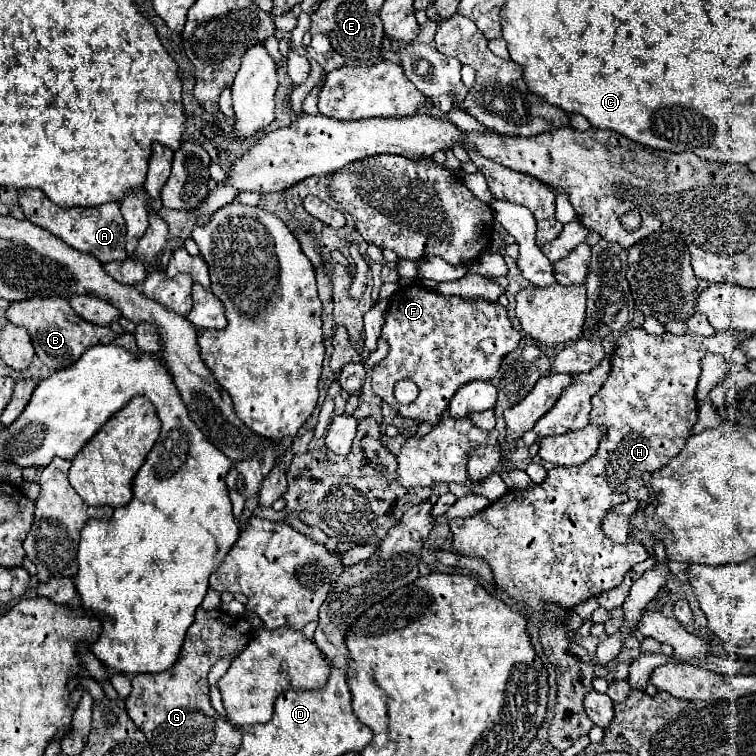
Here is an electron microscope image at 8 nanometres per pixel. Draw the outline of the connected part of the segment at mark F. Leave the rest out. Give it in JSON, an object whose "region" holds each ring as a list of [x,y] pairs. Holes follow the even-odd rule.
{"region":[[[421,285],[401,287],[391,295],[381,335],[387,339],[391,353],[375,365],[371,377],[373,391],[401,417],[429,425],[443,419],[449,401],[459,387],[477,379],[493,379],[503,357],[511,353],[521,339],[503,305],[491,301],[467,301]],[[401,379],[411,379],[419,387],[417,399],[409,405],[397,403],[393,395],[393,387]]]}

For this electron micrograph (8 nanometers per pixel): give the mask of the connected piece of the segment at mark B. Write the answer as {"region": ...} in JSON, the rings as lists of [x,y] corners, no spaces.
{"region":[[[25,299],[19,303],[11,303],[7,309],[7,319],[19,327],[25,327],[31,335],[33,347],[37,357],[51,369],[59,371],[65,367],[71,367],[79,361],[79,357],[93,345],[99,343],[111,343],[117,335],[111,331],[111,327],[101,327],[87,323],[81,319],[69,305],[67,299]]]}

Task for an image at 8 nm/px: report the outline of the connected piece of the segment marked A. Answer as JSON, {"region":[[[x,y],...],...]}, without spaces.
{"region":[[[21,189],[19,191],[19,205],[25,213],[25,219],[31,223],[45,227],[73,249],[91,253],[101,263],[107,261],[123,261],[125,253],[125,221],[121,217],[119,203],[105,203],[99,207],[59,207],[55,205],[43,191],[39,189]]]}

